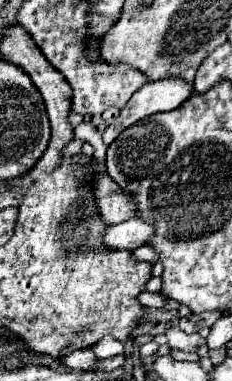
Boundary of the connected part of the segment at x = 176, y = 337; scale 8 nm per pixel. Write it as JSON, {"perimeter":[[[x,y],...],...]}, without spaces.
{"perimeter":[[[170,328],[166,332],[168,336],[168,344],[176,350],[182,352],[196,352],[200,358],[208,356],[208,344],[206,338],[202,338],[200,334],[184,334],[180,328]]]}

